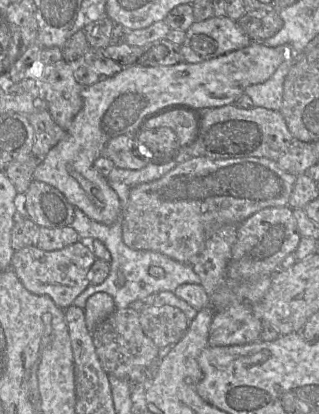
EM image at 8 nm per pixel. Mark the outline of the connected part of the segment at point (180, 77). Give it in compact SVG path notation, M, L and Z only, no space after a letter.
M251 42L247 47L231 51L219 57L200 63L180 62L169 66L142 66L139 64L124 67L112 77L101 78L93 85L84 87L81 92L83 106L74 117L66 136L40 160L33 178L47 183L64 194L75 208L82 210L89 218L110 225L122 216L122 206L117 193L111 188L107 177L95 168L95 160L101 156L103 146L111 139L133 134L137 124L150 112L173 103L185 103L202 110L234 104L245 93L245 89L268 80L280 64L289 57L290 45L267 47L261 42Z

